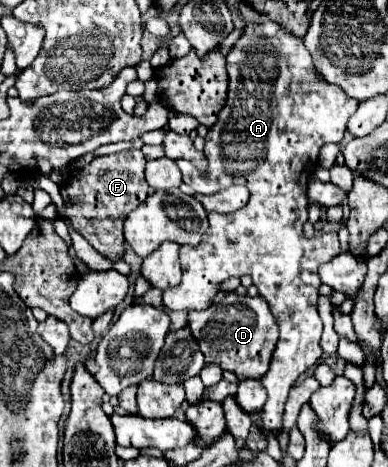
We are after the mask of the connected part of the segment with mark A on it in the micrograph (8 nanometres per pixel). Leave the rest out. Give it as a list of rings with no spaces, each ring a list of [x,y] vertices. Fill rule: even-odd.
[[[273,21],[263,25],[247,25],[247,29],[243,31],[243,37],[227,55],[229,97],[225,107],[219,113],[219,121],[209,129],[205,137],[205,155],[211,165],[209,177],[197,175],[197,171],[193,171],[193,165],[189,161],[181,161],[181,159],[177,161],[177,167],[183,173],[183,183],[191,185],[197,193],[215,193],[223,187],[239,183],[249,189],[251,193],[249,203],[243,209],[229,215],[209,213],[209,231],[203,235],[197,247],[189,247],[189,245],[181,247],[177,243],[165,243],[161,251],[155,251],[153,255],[145,257],[141,265],[141,277],[145,277],[151,283],[151,287],[157,287],[163,291],[163,303],[171,311],[203,311],[213,303],[213,297],[219,293],[219,285],[223,281],[227,281],[229,277],[243,277],[243,275],[253,277],[255,287],[259,289],[261,297],[269,303],[271,313],[279,325],[279,341],[277,341],[269,371],[261,377],[261,385],[267,391],[267,403],[261,413],[263,421],[261,421],[259,433],[265,439],[269,435],[275,435],[275,437],[281,435],[283,407],[285,407],[289,389],[307,369],[317,365],[323,357],[323,351],[319,345],[323,323],[317,313],[321,279],[317,275],[317,269],[321,263],[327,263],[329,259],[341,253],[341,243],[337,233],[327,233],[327,235],[311,237],[311,239],[303,235],[303,223],[307,223],[307,207],[309,207],[305,191],[307,191],[307,181],[315,171],[319,149],[325,143],[339,143],[345,135],[347,119],[357,111],[357,103],[353,103],[353,99],[345,99],[339,87],[331,87],[329,83],[317,79],[311,55],[307,53],[305,45],[299,49],[295,47],[295,51],[289,49],[289,53],[279,53],[279,59],[277,59],[275,39],[295,39],[295,37],[291,37],[289,33],[283,33],[283,29]],[[265,63],[273,67],[273,77],[269,75],[269,83],[265,83]]]

